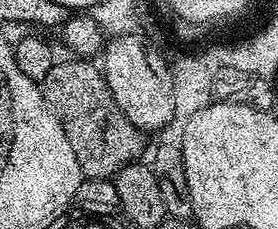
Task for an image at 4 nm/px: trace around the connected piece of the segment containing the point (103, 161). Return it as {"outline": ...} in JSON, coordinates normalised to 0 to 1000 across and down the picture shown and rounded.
{"outline":[[[241,249],[230,266],[205,266],[176,319],[147,349],[147,393],[155,432],[183,467],[183,489],[212,515],[219,563],[248,616],[248,638],[263,646],[263,686],[277,686],[277,721],[291,721],[302,769],[320,782],[399,782],[439,729],[489,707],[514,659],[518,576],[435,493],[421,441],[406,441],[406,406],[378,354],[367,306],[342,293],[338,271],[317,266],[299,249]]]}

